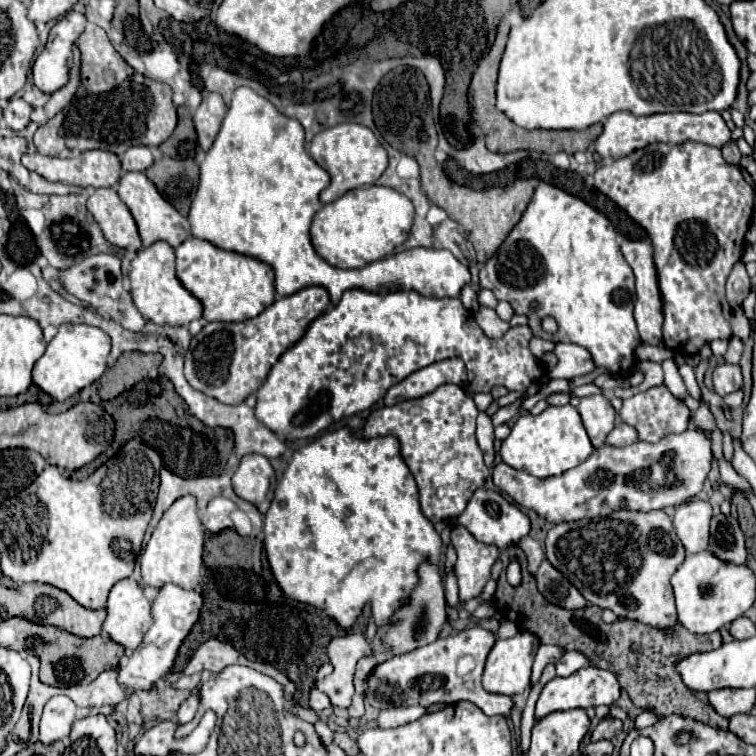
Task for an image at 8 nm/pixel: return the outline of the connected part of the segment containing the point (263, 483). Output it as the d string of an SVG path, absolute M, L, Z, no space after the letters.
M245 455L233 475L233 489L241 499L259 505L267 499L275 481L275 471L267 457Z

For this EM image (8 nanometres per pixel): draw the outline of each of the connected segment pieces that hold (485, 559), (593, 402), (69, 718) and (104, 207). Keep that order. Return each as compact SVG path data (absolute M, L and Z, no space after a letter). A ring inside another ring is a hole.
M461 525L451 529L451 545L457 551L455 577L459 583L459 599L467 601L479 597L485 583L489 581L489 573L499 557L499 549L495 545L479 543Z
M601 393L583 397L579 403L579 415L583 419L583 425L587 429L593 447L601 447L609 431L615 427L615 419L617 419L617 413L609 403L609 399Z
M65 695L51 697L41 715L39 741L43 745L49 745L49 743L69 737L73 721L75 721L75 703Z
M95 189L87 201L87 209L93 213L109 243L127 251L141 249L141 239L133 215L115 189Z

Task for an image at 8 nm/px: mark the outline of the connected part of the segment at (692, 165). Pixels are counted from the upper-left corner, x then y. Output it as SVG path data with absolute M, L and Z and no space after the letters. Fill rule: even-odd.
M685 141L681 145L647 145L645 149L637 149L625 157L601 165L593 175L593 185L613 199L621 209L625 209L629 217L647 231L653 243L653 257L663 295L663 341L679 355L695 355L705 341L731 337L731 307L725 299L725 279L733 265L741 259L755 201L753 185L749 185L743 173L739 173L741 169L737 165L723 159L721 149L697 141Z

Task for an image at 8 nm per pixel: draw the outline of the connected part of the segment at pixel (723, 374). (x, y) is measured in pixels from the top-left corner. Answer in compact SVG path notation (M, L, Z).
M719 363L713 369L713 387L715 387L715 393L719 393L721 397L737 391L741 385L743 385L743 375L739 365Z

